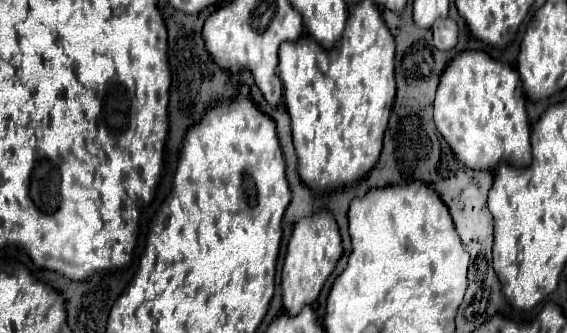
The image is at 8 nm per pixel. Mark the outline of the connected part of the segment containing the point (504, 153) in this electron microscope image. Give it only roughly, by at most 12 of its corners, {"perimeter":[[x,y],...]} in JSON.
{"perimeter":[[465,50],[435,126],[467,168],[529,166],[517,70]]}

